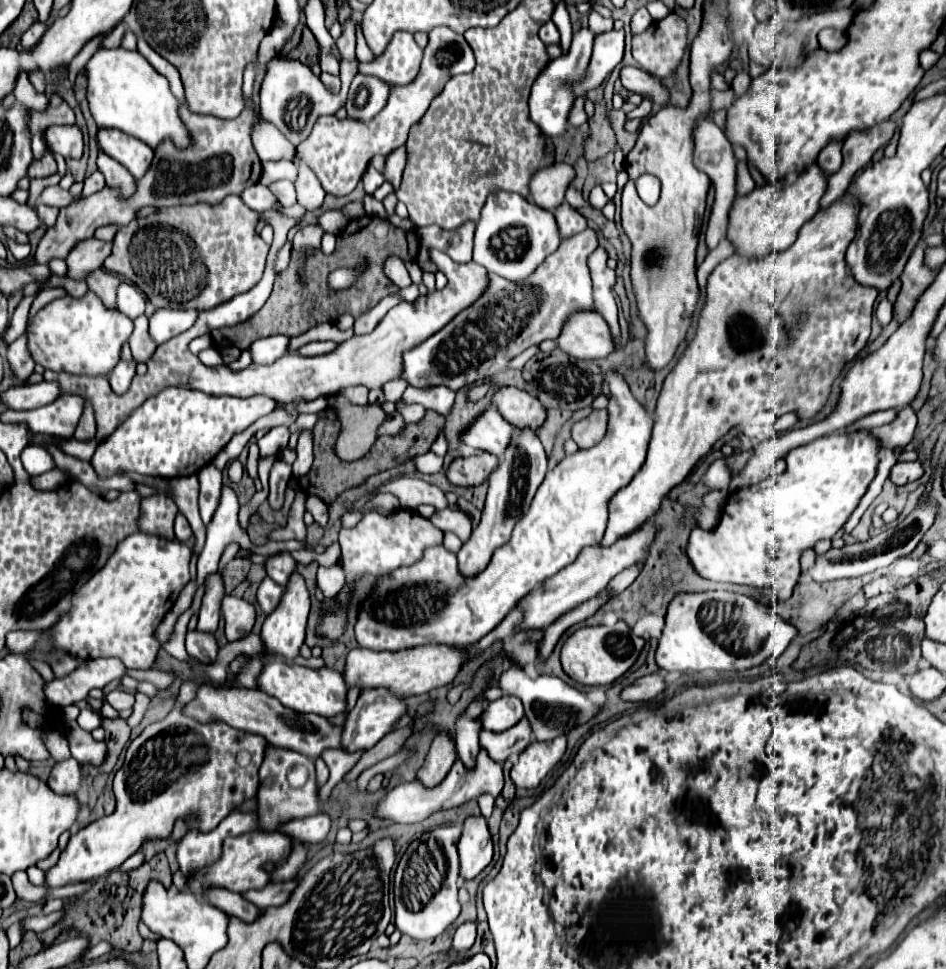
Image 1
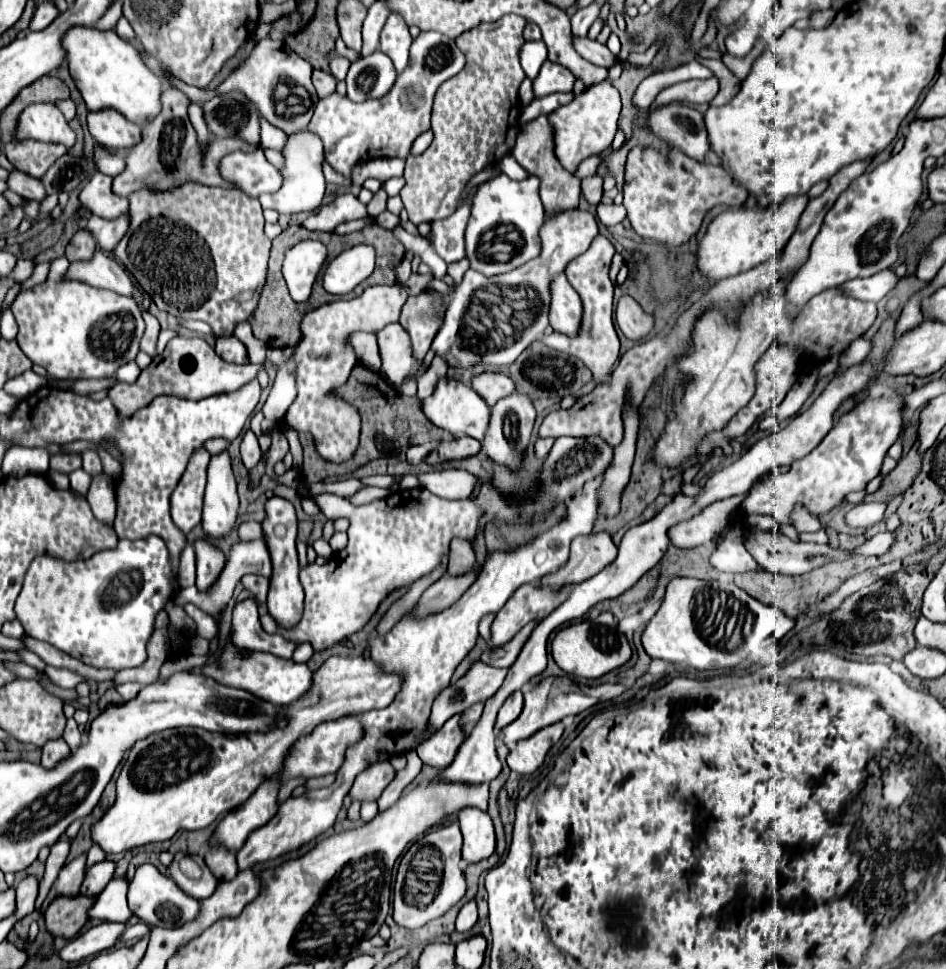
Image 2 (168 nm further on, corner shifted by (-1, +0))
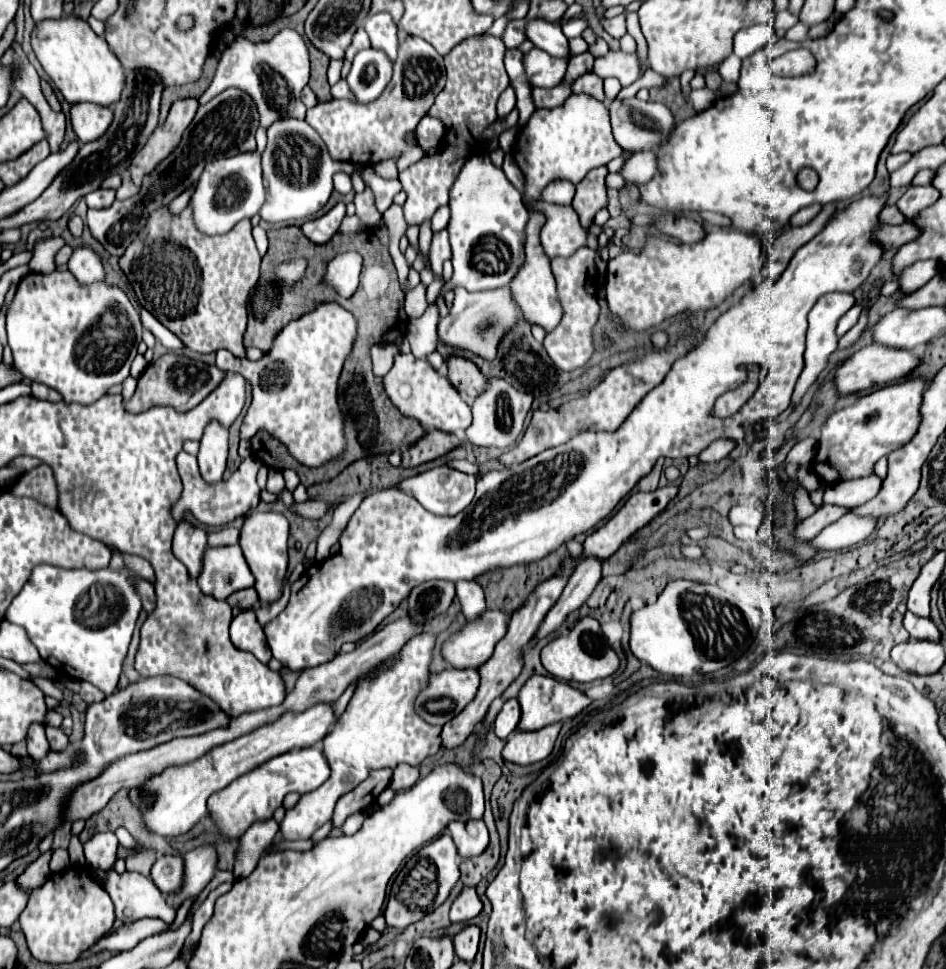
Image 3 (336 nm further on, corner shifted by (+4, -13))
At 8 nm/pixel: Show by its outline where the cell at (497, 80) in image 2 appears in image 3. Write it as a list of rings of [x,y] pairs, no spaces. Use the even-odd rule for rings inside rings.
[[[482,34],[466,38],[444,56],[448,82],[428,112],[444,124],[444,144],[432,156],[424,156],[400,172],[402,190],[408,194],[404,204],[404,218],[408,226],[422,226],[440,206],[446,206],[450,200],[450,188],[462,166],[478,152],[484,152],[484,132],[498,118],[496,102],[510,86],[510,78],[504,68],[504,54],[506,46],[502,44],[502,38]]]

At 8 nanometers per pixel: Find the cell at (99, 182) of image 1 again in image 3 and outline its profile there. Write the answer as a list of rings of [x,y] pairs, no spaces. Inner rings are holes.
[[[106,188],[94,190],[86,196],[86,204],[88,204],[88,208],[98,208],[98,210],[108,208],[114,202],[114,194],[116,194],[114,190],[106,190]]]

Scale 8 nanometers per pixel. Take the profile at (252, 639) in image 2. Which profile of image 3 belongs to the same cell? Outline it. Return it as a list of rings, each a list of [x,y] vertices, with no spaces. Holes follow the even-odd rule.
[[[242,610],[240,614],[234,616],[230,626],[230,636],[232,636],[232,644],[238,650],[254,654],[262,664],[270,662],[272,652],[266,644],[262,626],[256,622],[254,610]]]

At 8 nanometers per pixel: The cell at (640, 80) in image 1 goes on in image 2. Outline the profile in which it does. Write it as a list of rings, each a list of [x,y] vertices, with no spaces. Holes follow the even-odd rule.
[[[573,35],[573,43],[575,43],[575,51],[579,51],[579,55],[583,59],[587,59],[589,63],[595,63],[595,65],[601,65],[601,67],[617,65],[617,55],[613,55],[607,49],[607,45],[601,45],[601,43],[591,41],[587,37],[577,39],[575,35]]]

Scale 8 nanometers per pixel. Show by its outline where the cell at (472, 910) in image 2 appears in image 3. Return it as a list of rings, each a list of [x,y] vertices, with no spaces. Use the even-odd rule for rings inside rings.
[[[464,888],[462,894],[456,898],[456,902],[450,908],[450,922],[468,922],[472,918],[476,918],[482,910],[482,902],[476,896],[474,888]]]

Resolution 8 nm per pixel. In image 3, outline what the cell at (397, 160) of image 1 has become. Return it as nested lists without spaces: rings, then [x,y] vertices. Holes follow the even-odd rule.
[[[424,116],[416,128],[418,146],[426,152],[442,142],[442,122],[432,120],[432,116]]]

